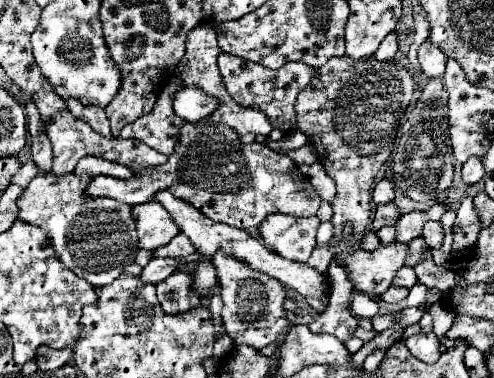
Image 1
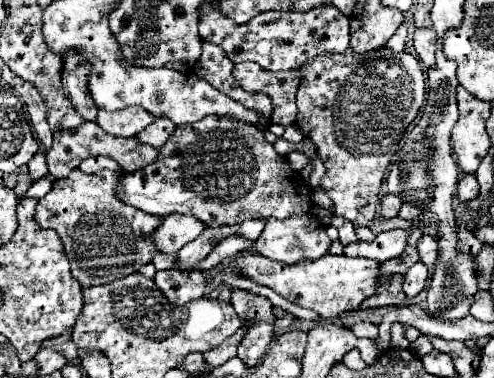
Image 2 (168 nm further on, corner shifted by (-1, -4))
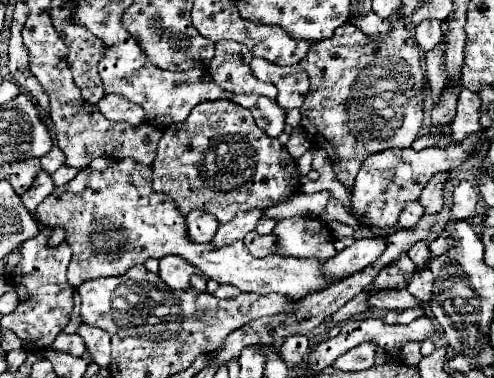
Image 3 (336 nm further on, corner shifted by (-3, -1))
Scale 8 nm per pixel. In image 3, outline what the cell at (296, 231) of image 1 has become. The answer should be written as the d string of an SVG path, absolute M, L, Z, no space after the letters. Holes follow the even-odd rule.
M290 217L278 221L274 235L278 237L278 253L280 255L292 255L292 257L316 257L320 261L332 259L336 255L334 249L334 237L326 223L322 223L316 217Z

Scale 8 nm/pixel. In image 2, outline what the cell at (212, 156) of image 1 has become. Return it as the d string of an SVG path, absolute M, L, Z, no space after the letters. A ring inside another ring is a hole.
M206 116L194 124L178 126L168 142L160 148L158 160L138 172L122 174L118 178L116 192L122 202L142 212L154 216L168 216L172 212L190 214L212 228L220 228L224 224L234 226L244 220L286 220L296 214L310 214L314 206L310 186L304 182L304 178L300 178L300 174L292 172L288 160L264 140L264 134L248 122L228 116Z

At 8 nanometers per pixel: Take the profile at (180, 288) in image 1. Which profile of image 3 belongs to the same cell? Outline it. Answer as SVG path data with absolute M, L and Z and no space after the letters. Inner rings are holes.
M168 255L168 257L160 259L158 275L172 289L190 289L190 277L194 273L196 273L196 269L182 257Z

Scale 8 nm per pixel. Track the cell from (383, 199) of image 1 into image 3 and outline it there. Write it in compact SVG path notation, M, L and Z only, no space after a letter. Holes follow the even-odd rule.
M414 201L414 203L408 203L408 205L404 207L398 223L400 223L402 229L412 229L412 227L420 221L422 215L424 215L424 207L422 207L418 201Z

